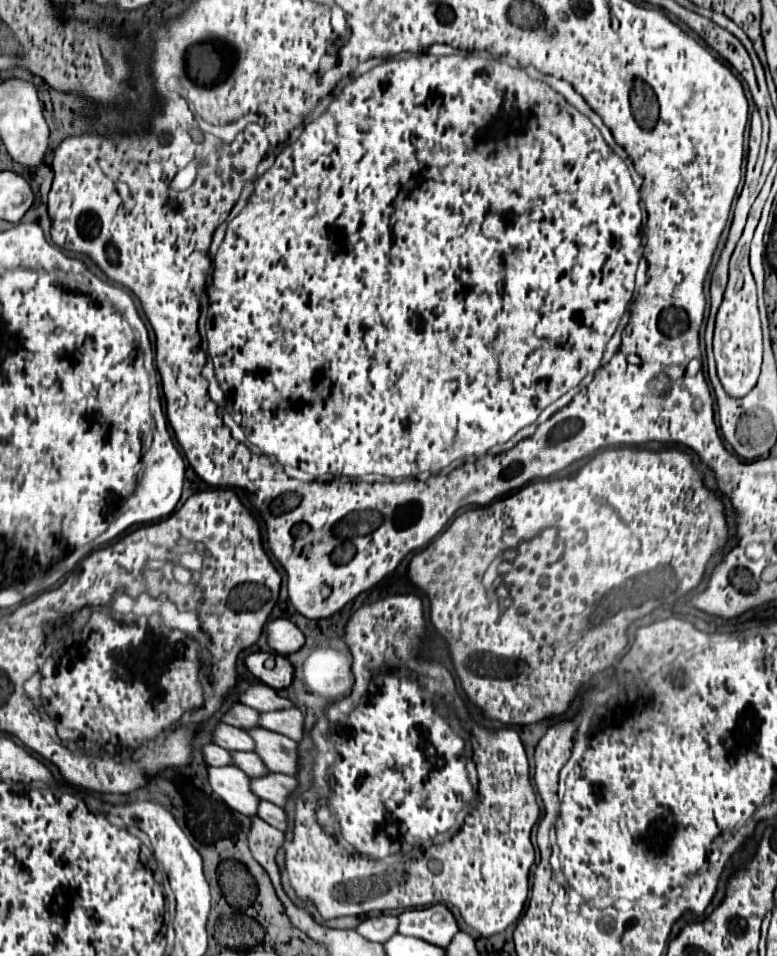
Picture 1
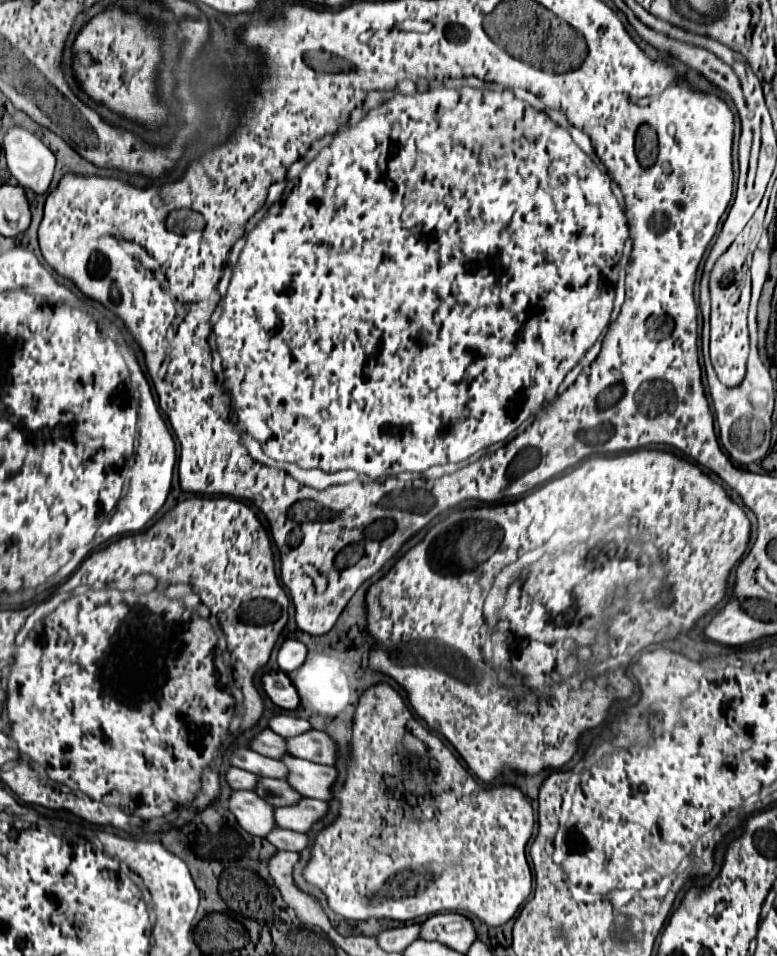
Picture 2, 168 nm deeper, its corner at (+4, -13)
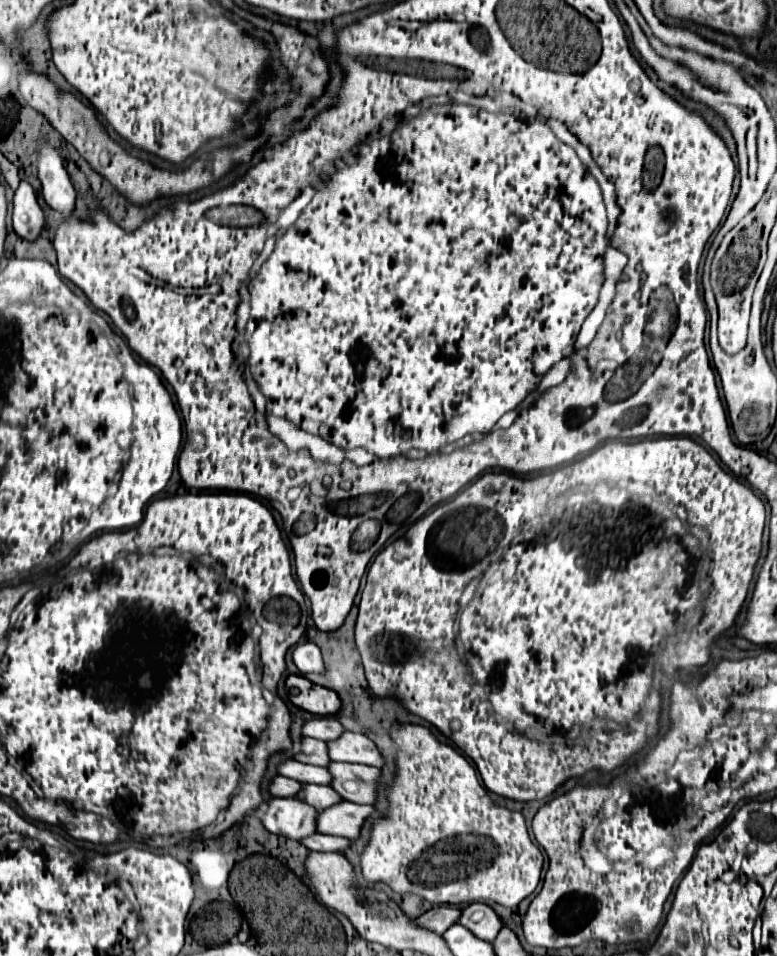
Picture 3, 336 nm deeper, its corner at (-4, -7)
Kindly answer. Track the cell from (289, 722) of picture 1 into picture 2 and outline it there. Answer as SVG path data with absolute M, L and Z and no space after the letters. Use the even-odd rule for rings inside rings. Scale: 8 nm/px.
M308 731L298 737L286 739L288 751L294 757L308 759L312 763L322 763L322 765L336 765L338 759L338 745L336 741L324 733L324 731Z

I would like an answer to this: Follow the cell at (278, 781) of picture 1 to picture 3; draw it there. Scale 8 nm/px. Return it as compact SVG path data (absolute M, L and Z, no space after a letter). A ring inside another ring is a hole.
M340 801L328 809L318 811L316 815L316 831L338 835L346 839L356 839L360 835L360 827L364 819L372 813L370 805L358 805L350 801Z

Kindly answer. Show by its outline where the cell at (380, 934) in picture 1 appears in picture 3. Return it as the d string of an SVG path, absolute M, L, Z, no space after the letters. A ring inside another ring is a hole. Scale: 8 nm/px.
M440 905L440 907L432 907L430 911L426 911L424 915L420 915L414 923L416 925L422 925L424 929L430 929L438 935L442 935L448 927L452 927L456 923L460 915L460 909L458 907L446 907L446 905Z

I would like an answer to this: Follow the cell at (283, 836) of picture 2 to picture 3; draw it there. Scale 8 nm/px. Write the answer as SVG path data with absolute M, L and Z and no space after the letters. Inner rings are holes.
M312 833L310 837L304 837L300 843L310 851L340 851L350 845L348 839L334 837L334 835L322 835L322 833Z

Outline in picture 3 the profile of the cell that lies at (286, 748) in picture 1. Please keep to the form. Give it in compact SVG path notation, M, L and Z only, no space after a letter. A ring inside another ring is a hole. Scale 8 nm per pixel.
M328 763L328 773L332 773L330 787L342 795L342 799L362 805L372 805L376 801L376 781L380 769L354 763Z

